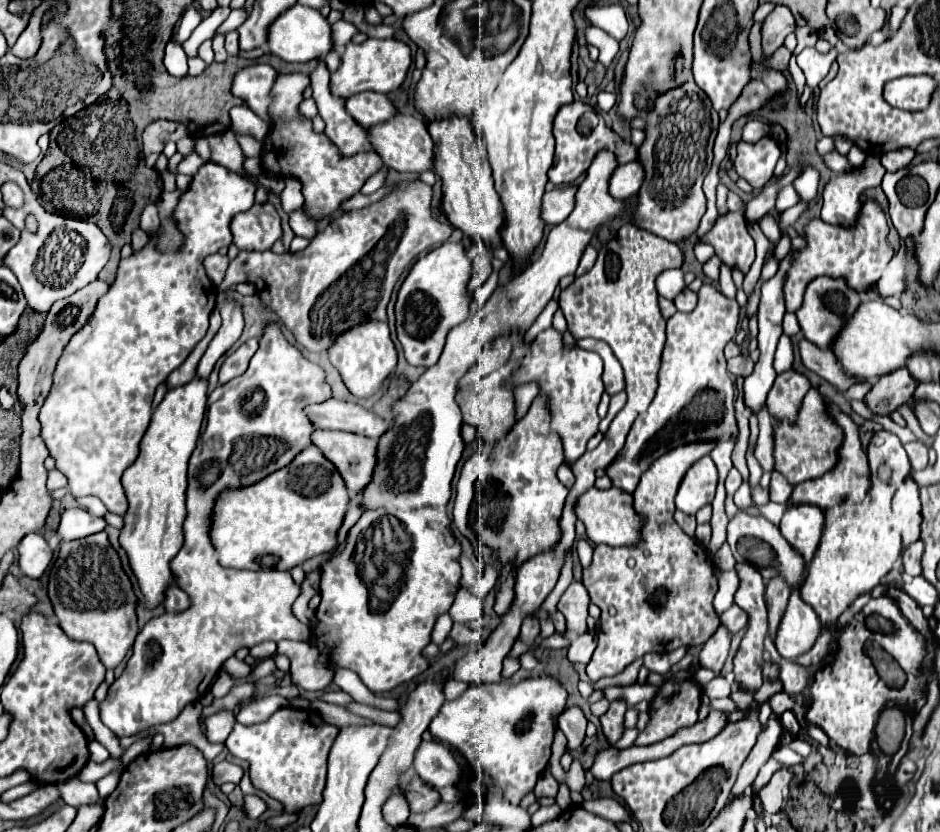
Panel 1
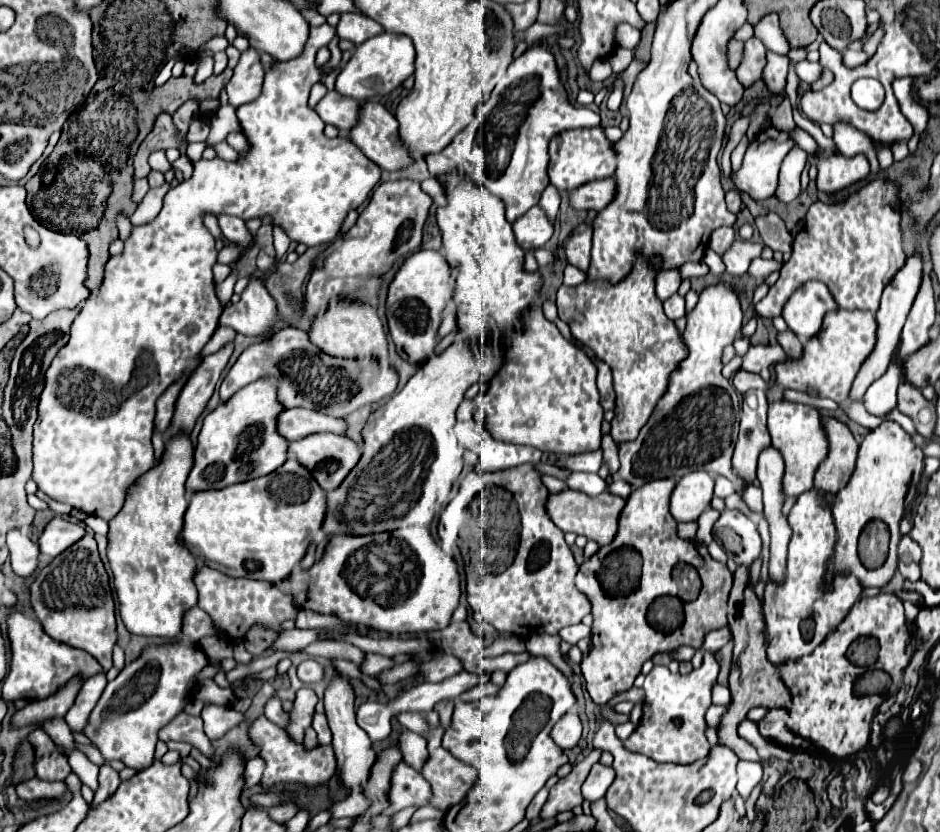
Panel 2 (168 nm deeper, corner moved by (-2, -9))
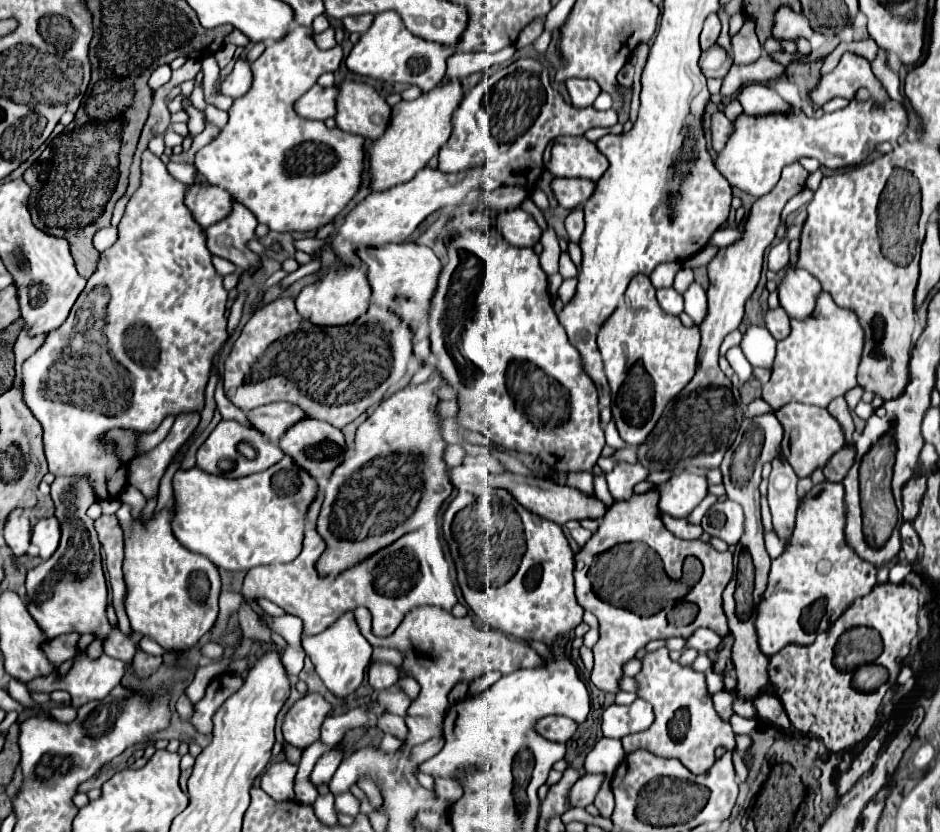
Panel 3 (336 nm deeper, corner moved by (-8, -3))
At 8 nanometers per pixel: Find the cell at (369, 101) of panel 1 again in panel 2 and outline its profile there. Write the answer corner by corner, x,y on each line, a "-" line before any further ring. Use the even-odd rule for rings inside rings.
329,91
317,105
315,113
329,125
335,125
339,131
349,131
359,113
359,101
341,97
337,91

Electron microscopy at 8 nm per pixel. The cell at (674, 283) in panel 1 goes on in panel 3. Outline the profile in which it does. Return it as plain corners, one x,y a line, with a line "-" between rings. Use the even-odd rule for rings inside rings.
663,263
663,265
659,265
659,267
649,275
649,279
651,279
651,283
653,283
657,289
661,289
661,287
673,287
673,279
675,279
675,275
677,275
679,269
683,269
681,263

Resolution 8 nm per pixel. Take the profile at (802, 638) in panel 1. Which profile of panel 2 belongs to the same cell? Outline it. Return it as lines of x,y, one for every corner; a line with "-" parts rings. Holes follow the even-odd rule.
809,489
797,499
789,513
789,525
793,529
793,537
789,543
785,581
775,583
767,579
763,593
763,615
767,621
767,659
775,665
813,653
813,649
823,643
829,631
839,625
839,621
847,615
863,591
857,577
835,575
829,579
827,563
835,551
837,531
833,525
831,507
825,505
817,489
-
827,583
833,589
823,589

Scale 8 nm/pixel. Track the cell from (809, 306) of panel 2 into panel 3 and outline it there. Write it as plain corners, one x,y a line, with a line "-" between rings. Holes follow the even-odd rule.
791,269
779,285
779,303
791,319
809,319
815,311
821,283
809,271

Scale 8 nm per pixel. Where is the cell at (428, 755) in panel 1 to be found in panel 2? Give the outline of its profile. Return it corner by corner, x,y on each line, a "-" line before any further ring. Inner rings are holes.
401,731
397,743
399,743
399,751
401,751
403,759
409,761
409,765
419,771
429,757
425,737
419,733
413,733
413,731

